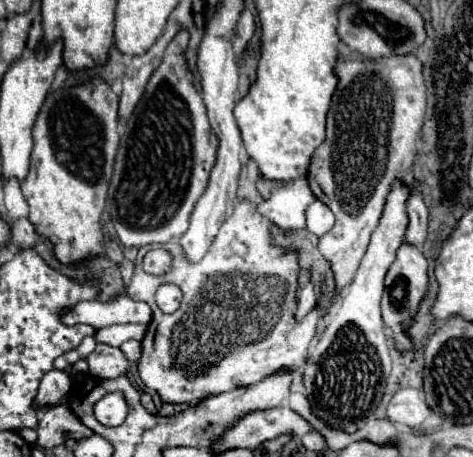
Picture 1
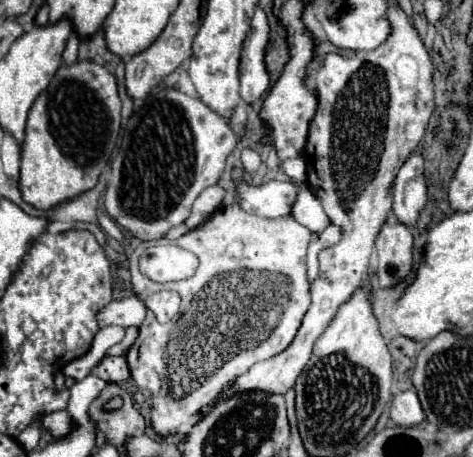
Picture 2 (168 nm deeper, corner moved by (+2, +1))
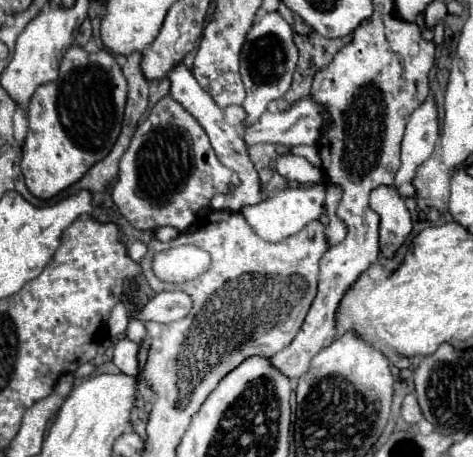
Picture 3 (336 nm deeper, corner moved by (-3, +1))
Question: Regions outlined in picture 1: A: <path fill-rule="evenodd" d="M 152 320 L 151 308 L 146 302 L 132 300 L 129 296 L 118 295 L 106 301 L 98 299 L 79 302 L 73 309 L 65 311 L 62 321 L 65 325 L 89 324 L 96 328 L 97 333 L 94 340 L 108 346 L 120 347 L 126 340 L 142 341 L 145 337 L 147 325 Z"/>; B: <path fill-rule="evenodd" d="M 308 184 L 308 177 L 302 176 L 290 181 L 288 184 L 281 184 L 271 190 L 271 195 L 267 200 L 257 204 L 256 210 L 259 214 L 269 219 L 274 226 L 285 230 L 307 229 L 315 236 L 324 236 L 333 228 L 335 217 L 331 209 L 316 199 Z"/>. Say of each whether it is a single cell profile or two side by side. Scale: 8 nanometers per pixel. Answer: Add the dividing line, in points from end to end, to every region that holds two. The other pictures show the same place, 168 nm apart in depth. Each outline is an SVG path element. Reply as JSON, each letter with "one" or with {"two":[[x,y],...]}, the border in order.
{"A":{"two":[[146,326],[135,322],[114,323],[100,327],[97,330]]},"B":{"two":[[315,198],[305,210],[305,227]]}}

